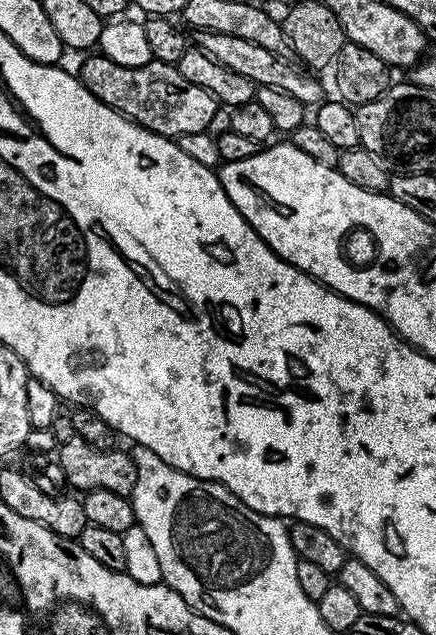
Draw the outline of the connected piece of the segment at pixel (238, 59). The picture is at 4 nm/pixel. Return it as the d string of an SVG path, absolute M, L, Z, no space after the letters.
M200 32L197 33L196 39L197 47L208 53L216 62L220 62L220 66L228 66L228 70L244 74L244 78L248 78L255 86L279 88L284 90L284 94L292 94L292 98L300 98L300 102L307 106L317 106L324 99L322 84L314 77L317 75L299 66L293 59L272 54L272 50L264 50L264 46L256 46L244 38L235 38L232 34Z

